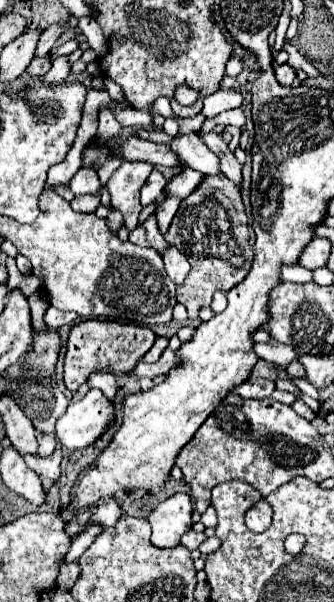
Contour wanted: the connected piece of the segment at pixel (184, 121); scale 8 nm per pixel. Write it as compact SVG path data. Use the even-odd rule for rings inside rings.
M201 112L193 118L179 118L179 133L177 135L197 133L201 129L205 119L205 116Z

